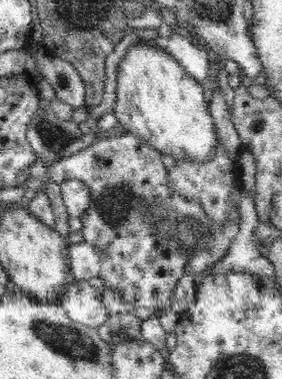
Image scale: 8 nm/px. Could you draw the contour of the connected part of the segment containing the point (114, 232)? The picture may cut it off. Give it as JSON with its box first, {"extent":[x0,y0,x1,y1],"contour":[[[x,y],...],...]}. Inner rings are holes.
{"extent":[29,133,217,314],"contour":[[[130,133],[103,140],[98,138],[73,156],[59,160],[49,170],[37,158],[29,172],[29,180],[38,178],[43,182],[61,182],[71,177],[82,180],[89,187],[89,208],[81,216],[81,231],[85,242],[94,245],[100,254],[99,276],[105,286],[117,290],[127,304],[141,312],[151,310],[160,314],[170,308],[185,268],[199,252],[203,240],[217,227],[201,201],[181,195],[169,183],[169,169],[161,153]],[[171,220],[190,226],[192,245],[181,240],[179,235],[157,235],[155,226],[169,224]]]}

